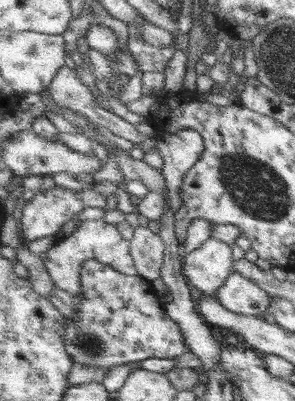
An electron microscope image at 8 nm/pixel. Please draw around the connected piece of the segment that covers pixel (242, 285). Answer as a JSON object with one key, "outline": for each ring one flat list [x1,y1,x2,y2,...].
{"outline":[[236,271,218,291,220,302,231,311,250,316,263,316,270,311,274,296,261,289,254,280]]}

